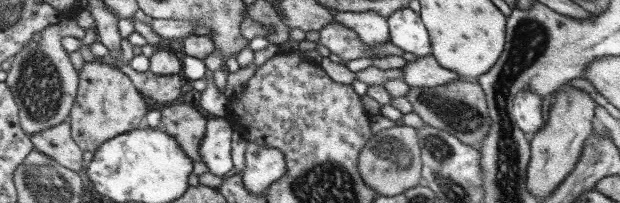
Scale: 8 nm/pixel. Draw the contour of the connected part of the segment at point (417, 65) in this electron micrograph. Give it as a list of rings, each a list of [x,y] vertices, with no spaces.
[[[430,55],[408,61],[402,70],[403,81],[410,87],[439,87],[462,79],[460,74],[442,67],[436,58]]]

